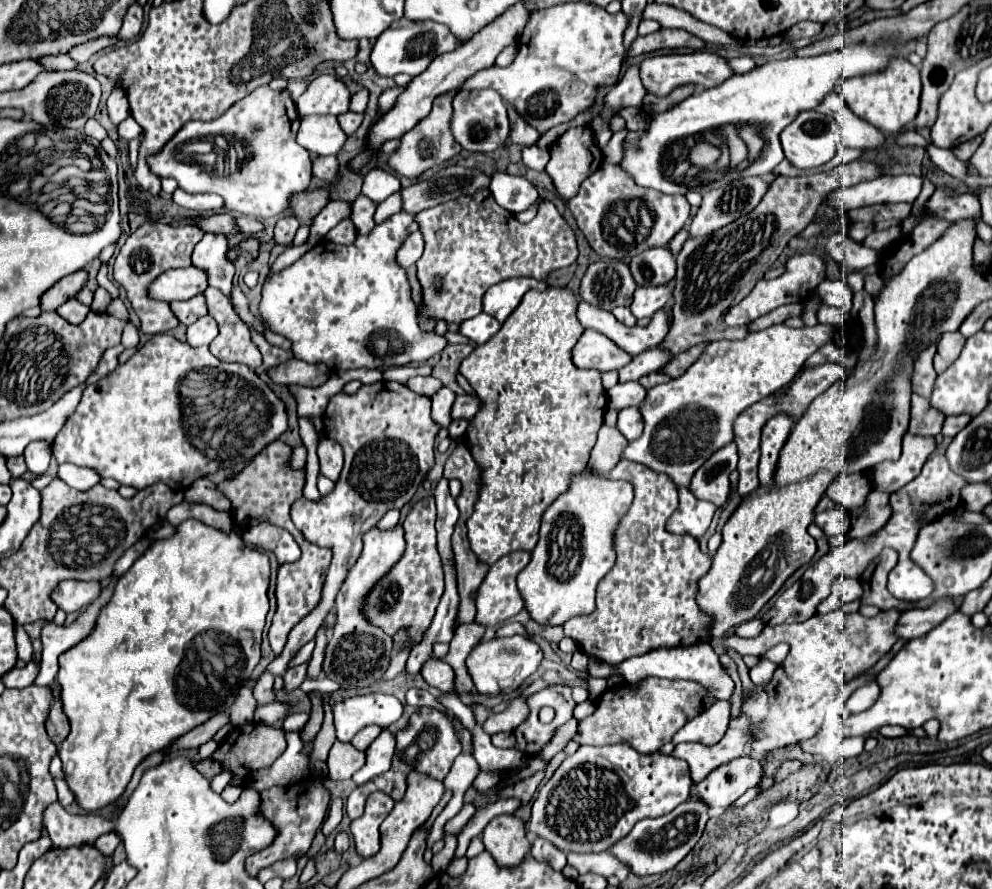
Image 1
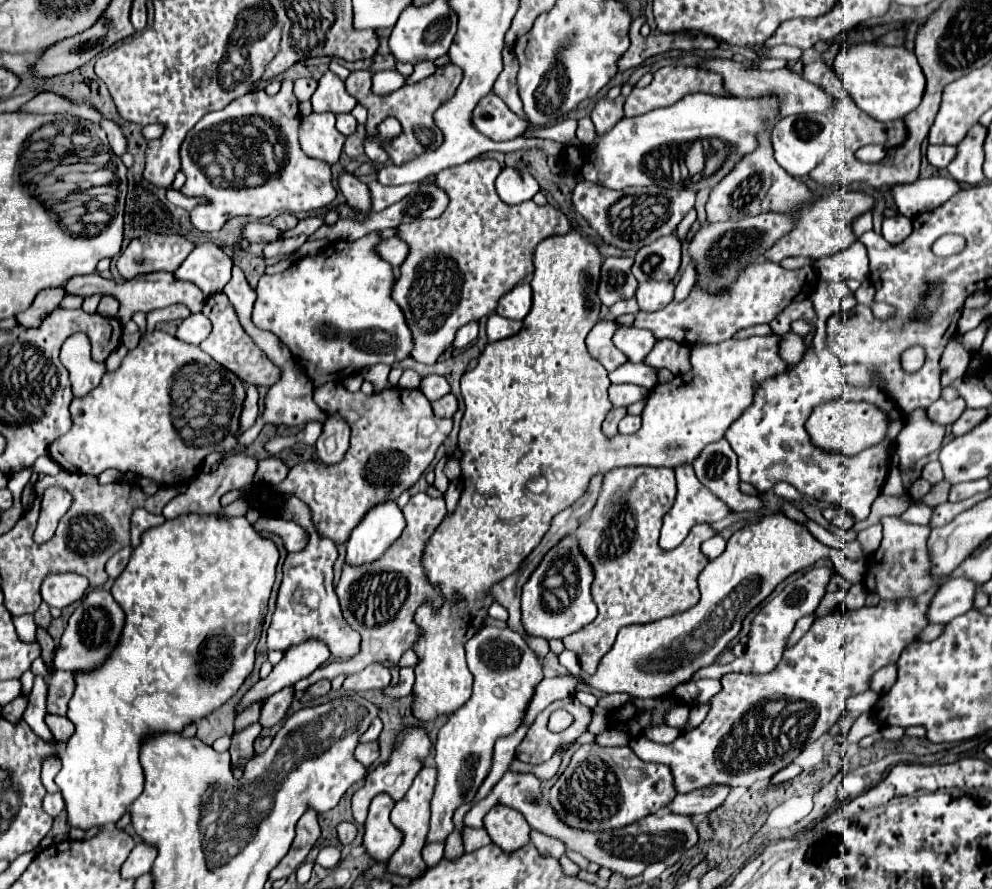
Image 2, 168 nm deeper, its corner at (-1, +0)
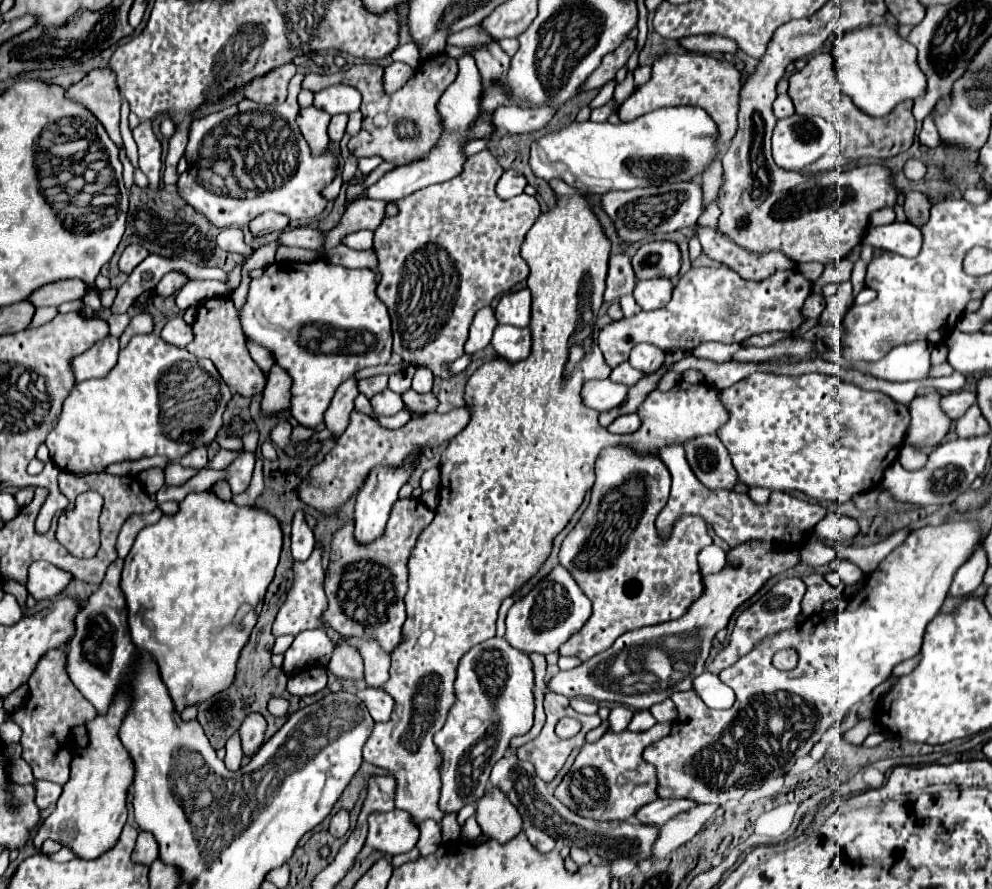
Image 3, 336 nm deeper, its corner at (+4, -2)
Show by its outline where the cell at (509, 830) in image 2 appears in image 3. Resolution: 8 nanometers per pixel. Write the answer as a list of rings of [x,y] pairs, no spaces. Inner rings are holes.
[[[492,788],[478,802],[476,820],[482,828],[482,834],[500,844],[510,842],[522,832],[522,816],[498,788]]]

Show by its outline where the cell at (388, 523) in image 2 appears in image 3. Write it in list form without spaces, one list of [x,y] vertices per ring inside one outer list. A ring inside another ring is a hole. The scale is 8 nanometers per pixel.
[[[408,460],[402,468],[384,468],[378,466],[370,472],[366,484],[356,496],[356,508],[354,508],[354,538],[358,544],[370,544],[378,540],[386,532],[386,522],[390,518],[390,510],[394,502],[398,500],[398,490],[408,482],[412,474],[412,462]]]

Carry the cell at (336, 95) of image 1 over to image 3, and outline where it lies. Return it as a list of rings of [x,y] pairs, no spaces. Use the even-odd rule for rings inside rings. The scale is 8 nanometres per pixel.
[[[330,86],[314,94],[314,106],[328,114],[350,114],[360,108],[360,92],[350,86]]]

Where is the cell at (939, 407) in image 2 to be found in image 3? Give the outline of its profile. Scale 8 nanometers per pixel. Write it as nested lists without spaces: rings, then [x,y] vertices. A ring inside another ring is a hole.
[[[962,390],[962,392],[952,392],[942,396],[940,408],[950,420],[958,420],[974,402],[976,402],[976,394]]]

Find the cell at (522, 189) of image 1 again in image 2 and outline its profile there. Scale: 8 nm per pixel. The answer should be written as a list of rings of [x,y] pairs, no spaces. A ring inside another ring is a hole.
[[[503,168],[497,178],[497,194],[505,204],[521,204],[539,192],[537,180],[529,172]]]

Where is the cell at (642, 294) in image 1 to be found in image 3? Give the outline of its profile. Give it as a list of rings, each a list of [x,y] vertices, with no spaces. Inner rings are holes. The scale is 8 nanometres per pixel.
[[[666,278],[640,280],[634,288],[634,298],[642,310],[656,310],[670,302],[672,284]]]

